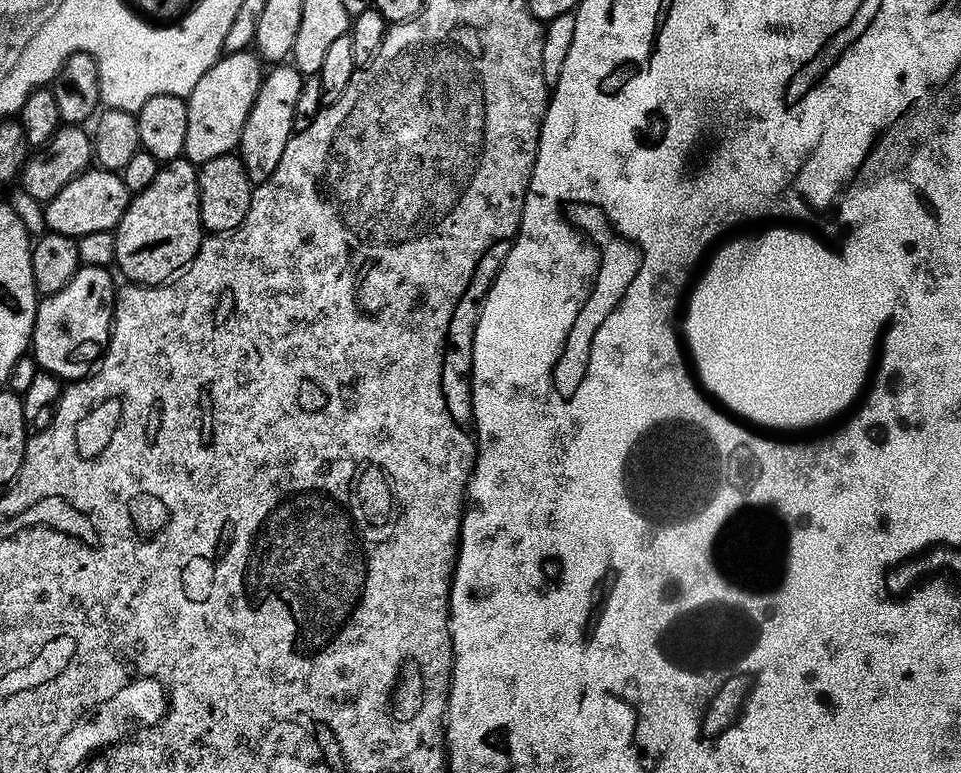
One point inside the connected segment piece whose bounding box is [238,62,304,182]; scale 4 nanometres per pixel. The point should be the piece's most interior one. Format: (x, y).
(268, 127)

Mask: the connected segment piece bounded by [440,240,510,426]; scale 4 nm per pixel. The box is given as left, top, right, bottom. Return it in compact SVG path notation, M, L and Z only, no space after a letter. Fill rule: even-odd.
M498 240L494 246L486 250L486 254L478 258L478 262L472 266L470 282L464 287L464 292L457 299L454 310L448 317L448 333L446 342L442 346L440 361L440 395L446 402L448 414L461 426L472 424L472 351L480 306L488 296L490 286L506 258L509 247L509 241Z

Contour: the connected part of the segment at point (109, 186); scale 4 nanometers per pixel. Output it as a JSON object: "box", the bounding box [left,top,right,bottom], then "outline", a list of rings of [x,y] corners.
{"box":[43,166,130,238],"outline":[[[99,166],[89,167],[74,182],[69,182],[54,194],[54,198],[43,205],[44,227],[49,232],[66,234],[79,238],[86,234],[94,234],[94,230],[113,231],[126,214],[130,193],[123,175],[110,172]]]}

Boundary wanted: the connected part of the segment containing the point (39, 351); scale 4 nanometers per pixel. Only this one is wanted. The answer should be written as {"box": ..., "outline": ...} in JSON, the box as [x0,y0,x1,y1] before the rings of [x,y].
{"box":[30,266,118,382],"outline":[[[82,266],[74,278],[70,278],[70,282],[58,290],[58,294],[50,294],[37,303],[30,345],[30,355],[36,360],[37,369],[49,372],[64,382],[83,380],[93,371],[94,365],[108,347],[108,337],[112,335],[112,312],[116,308],[118,284],[112,281],[110,273],[108,268]]]}

